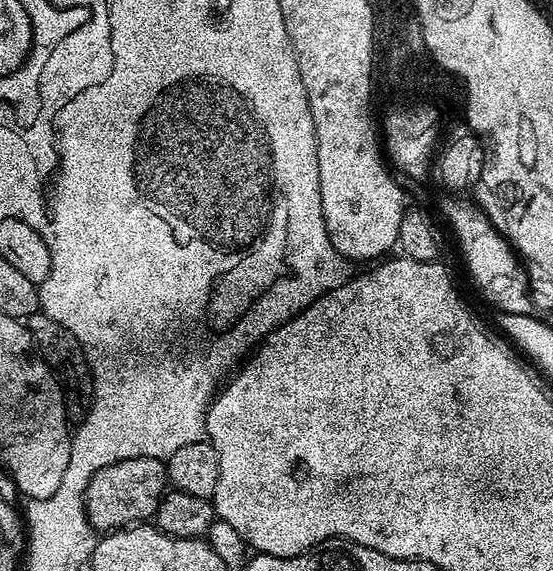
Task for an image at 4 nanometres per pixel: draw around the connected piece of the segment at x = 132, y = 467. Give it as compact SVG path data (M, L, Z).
M129 458L125 462L113 462L113 466L105 466L103 470L97 470L87 487L87 493L83 496L83 507L87 510L87 521L96 533L106 534L115 531L116 528L129 528L140 522L147 522L154 517L159 509L159 503L163 501L168 491L166 463L157 458Z

